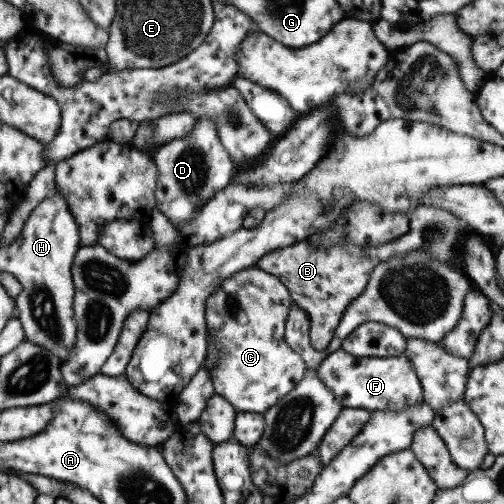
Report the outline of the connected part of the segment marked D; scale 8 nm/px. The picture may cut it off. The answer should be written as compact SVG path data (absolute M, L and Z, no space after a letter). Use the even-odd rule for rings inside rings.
M198 117L194 129L180 139L158 146L149 154L158 169L158 182L155 190L156 208L170 223L181 228L192 221L194 213L214 197L215 193L226 188L234 175L238 173L235 162L224 148L218 137L218 129L214 119Z

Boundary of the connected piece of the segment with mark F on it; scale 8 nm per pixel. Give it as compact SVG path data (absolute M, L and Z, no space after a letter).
M340 348L320 363L317 373L344 407L367 411L401 411L424 401L420 378L414 370L414 364L405 354L391 357L357 357Z

